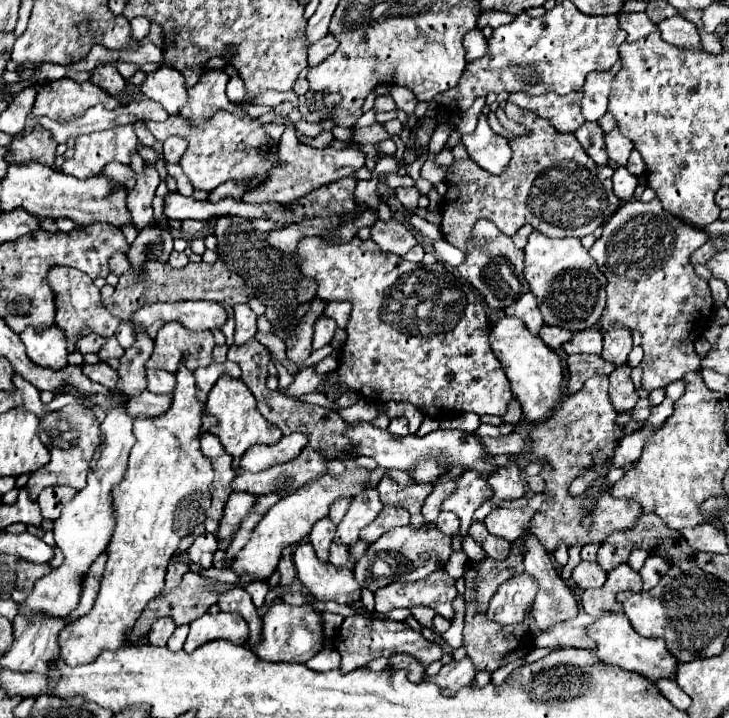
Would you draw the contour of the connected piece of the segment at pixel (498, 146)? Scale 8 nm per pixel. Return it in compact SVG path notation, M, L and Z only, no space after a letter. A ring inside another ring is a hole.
M483 113L479 115L477 129L473 133L463 135L461 141L463 141L469 157L479 167L483 167L485 171L489 171L493 175L499 175L505 169L505 165L509 163L509 159L511 159L509 143L505 141L505 137L497 135L489 127L487 115L483 115Z

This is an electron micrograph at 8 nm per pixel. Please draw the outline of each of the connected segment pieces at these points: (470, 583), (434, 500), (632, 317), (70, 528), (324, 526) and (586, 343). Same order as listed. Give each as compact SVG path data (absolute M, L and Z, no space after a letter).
M513 541L511 543L511 551L509 557L505 561L497 561L491 557L483 557L481 561L467 561L465 565L465 625L463 629L463 645L467 649L467 655L473 659L473 663L477 665L479 671L495 671L523 655L527 655L533 649L533 641L531 641L531 631L525 623L499 627L493 625L485 619L485 611L489 605L489 599L493 597L493 593L497 591L497 587L515 577L517 573L521 573L523 569L523 551L521 551L521 543Z
M447 481L445 485L433 487L431 495L425 499L425 505L423 505L423 509L421 509L425 521L435 521L435 519L437 519L437 515L439 515L439 511L441 511L441 503L443 503L443 499L449 495L449 491L451 491L451 481Z
M665 211L653 213L653 227L647 227L649 233L645 239L637 237L637 233L631 227L631 221L609 219L603 227L603 235L589 249L589 255L597 261L601 273L605 273L607 277L607 307L599 321L599 329L603 331L605 325L619 321L629 329L641 331L645 351L641 361L643 389L653 391L657 387L667 387L669 383L681 379L685 373L701 369L701 357L695 353L693 341L701 333L701 329L709 325L713 317L713 301L707 281L695 275L695 269L693 265L689 265L689 259L705 241L709 241L709 235L703 229L697 229L677 217L667 215Z
M121 407L111 409L105 421L101 423L101 447L97 449L97 455L91 461L87 485L83 491L75 495L71 503L63 507L61 517L55 521L53 527L55 545L63 551L65 559L57 569L53 569L35 583L33 593L21 605L23 611L33 609L39 613L49 613L53 617L65 619L79 605L85 571L89 571L93 561L101 555L101 551L105 551L107 543L111 541L111 533L115 529L115 509L111 503L113 501L111 491L113 485L117 485L123 479L127 469L127 457L135 443L135 435L131 429L133 429L133 419Z
M321 519L317 525L313 525L309 533L309 543L315 547L319 561L329 561L329 547L335 537L335 523L331 519Z
M583 329L583 331L577 331L573 333L573 339L569 343L563 345L565 353L571 355L571 353L593 353L593 355L601 355L601 341L603 341L603 335L599 329Z

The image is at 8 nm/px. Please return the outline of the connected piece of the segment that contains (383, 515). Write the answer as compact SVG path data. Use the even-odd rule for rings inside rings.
M385 505L383 511L377 515L377 519L361 531L361 539L365 539L367 543L373 543L377 537L387 533L387 529L407 525L409 519L411 519L411 515L407 509L395 507L395 505Z

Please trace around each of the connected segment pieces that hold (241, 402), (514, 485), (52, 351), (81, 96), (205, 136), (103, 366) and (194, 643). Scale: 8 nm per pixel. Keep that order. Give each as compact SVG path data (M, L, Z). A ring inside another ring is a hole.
M221 377L217 385L211 389L207 403L205 403L205 413L211 417L217 417L217 425L213 429L207 429L211 435L219 437L223 447L233 455L233 467L239 471L239 459L243 453L255 444L274 445L283 437L281 429L277 425L269 423L261 411L257 409L257 401L253 393L247 389L247 385L239 379L231 377Z
M509 463L505 467L499 467L497 473L493 473L489 477L489 487L493 491L493 497L489 501L485 501L473 515L475 521L483 521L489 511L497 509L499 503L503 501L515 501L521 499L525 495L525 483L521 477L521 471L515 463Z
M57 325L43 329L41 333L29 327L21 333L21 341L25 343L27 357L33 363L51 369L61 369L67 365L67 341L63 329L57 329Z
M65 77L61 81L49 81L37 89L37 99L33 103L31 117L67 121L71 117L83 115L89 107L95 107L99 103L107 109L117 109L127 103L127 97L113 97L91 81L77 83Z
M217 111L197 129L191 127L183 117L175 115L169 117L165 123L147 121L147 129L161 142L171 135L183 135L189 141L189 147L179 165L189 177L193 189L207 193L211 193L225 181L237 181L243 183L247 189L253 189L261 185L261 181L269 179L273 165L277 165L279 161L279 141L271 139L263 129L263 123L249 115L241 117L229 111Z
M107 363L81 365L81 369L83 369L83 373L85 373L89 379L101 383L101 385L107 387L107 389L115 389L115 385L117 385L117 371L111 369Z
M205 613L189 627L191 631L185 641L185 651L193 651L213 639L227 639L243 645L249 637L249 627L239 613Z

